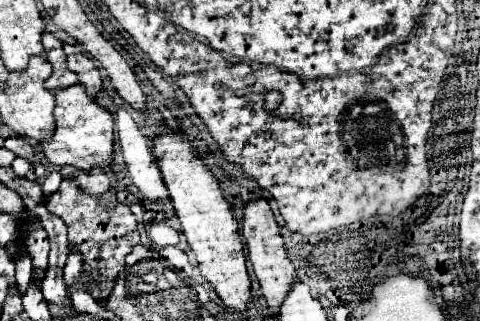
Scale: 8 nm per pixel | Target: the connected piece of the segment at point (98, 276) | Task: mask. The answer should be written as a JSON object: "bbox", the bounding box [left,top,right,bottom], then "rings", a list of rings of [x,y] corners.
{"bbox":[42,179,140,299],"rings":[[[64,179],[60,189],[50,197],[44,197],[42,203],[48,207],[50,213],[58,215],[68,227],[68,249],[70,253],[76,251],[82,255],[82,271],[90,277],[88,279],[88,293],[94,299],[106,299],[114,287],[114,279],[126,267],[126,255],[132,251],[134,245],[140,243],[138,223],[132,215],[130,207],[118,203],[116,189],[110,189],[102,195],[88,195],[84,193],[74,179]]]}

